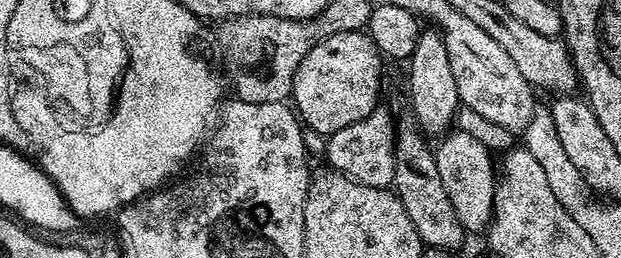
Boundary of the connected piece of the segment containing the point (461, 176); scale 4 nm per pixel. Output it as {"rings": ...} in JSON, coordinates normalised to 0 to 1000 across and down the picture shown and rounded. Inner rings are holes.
{"rings":[[[741,504],[723,516],[710,550],[715,554],[699,581],[702,632],[712,713],[718,713],[718,760],[725,760],[725,791],[731,791],[738,853],[749,895],[784,895],[802,733],[802,659],[797,640],[792,647],[794,601],[770,543],[763,543],[762,527]]]}

